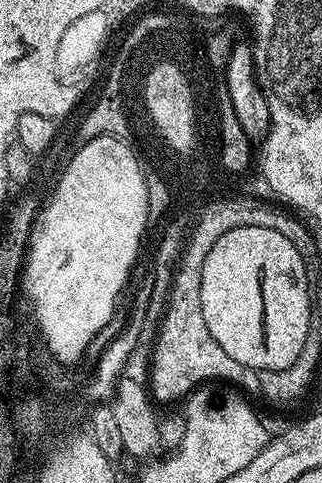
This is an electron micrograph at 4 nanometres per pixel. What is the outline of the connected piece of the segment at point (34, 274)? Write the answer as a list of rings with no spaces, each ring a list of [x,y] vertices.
[[[111,136],[83,143],[80,151],[69,160],[52,199],[43,203],[28,236],[22,286],[32,297],[32,306],[36,309],[34,322],[39,327],[40,337],[57,361],[65,364],[79,363],[95,334],[110,320],[120,289],[130,280],[128,273],[136,262],[140,237],[150,221],[150,195],[140,170],[140,159],[137,151],[132,151],[126,143]]]

